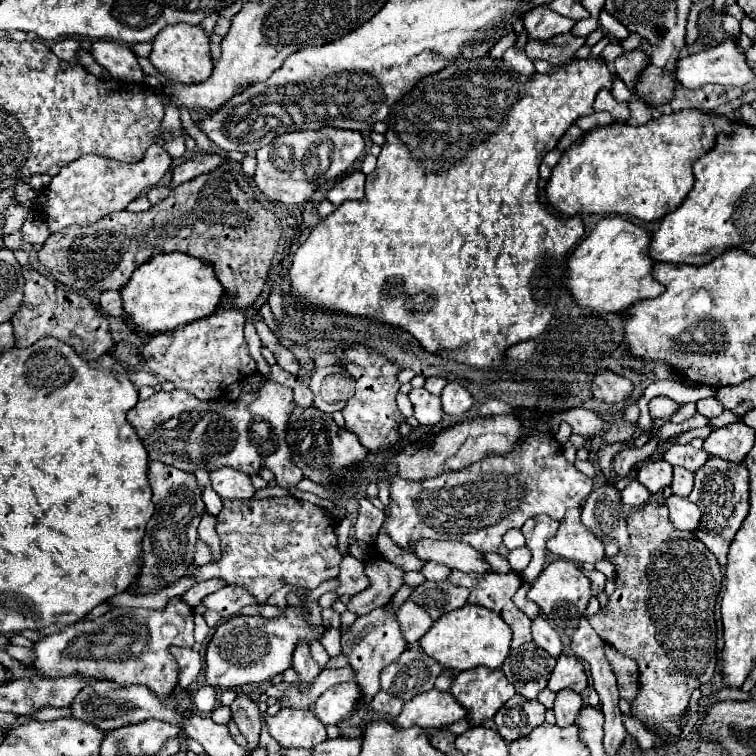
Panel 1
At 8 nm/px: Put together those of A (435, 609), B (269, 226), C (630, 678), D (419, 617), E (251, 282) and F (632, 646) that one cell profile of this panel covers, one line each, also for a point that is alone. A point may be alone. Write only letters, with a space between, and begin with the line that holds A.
A
B E
C
D
F

